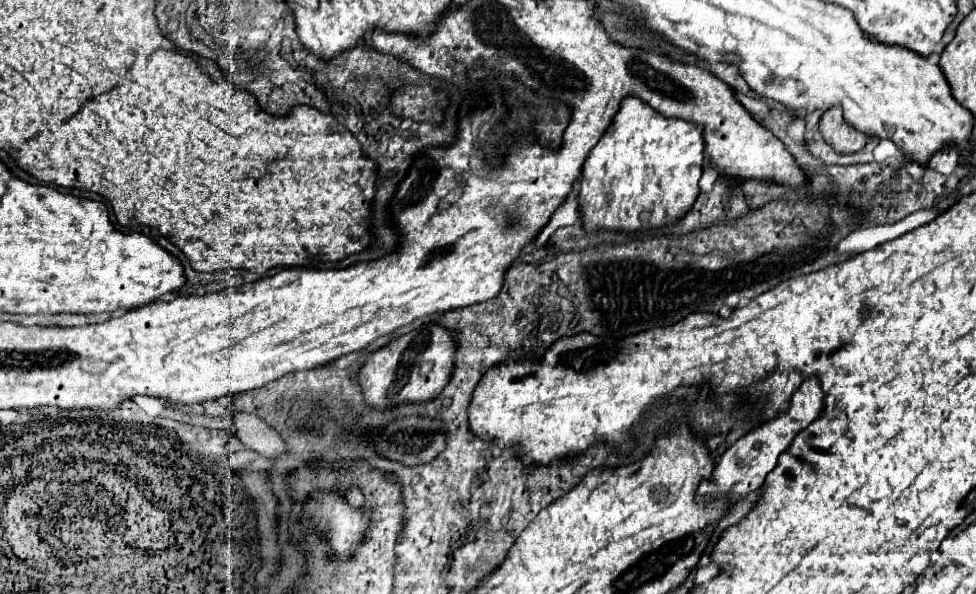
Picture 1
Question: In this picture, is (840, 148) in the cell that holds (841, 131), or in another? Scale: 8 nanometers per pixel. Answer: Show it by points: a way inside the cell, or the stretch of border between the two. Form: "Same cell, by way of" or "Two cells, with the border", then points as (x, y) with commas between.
Same cell, by way of (842, 140)

